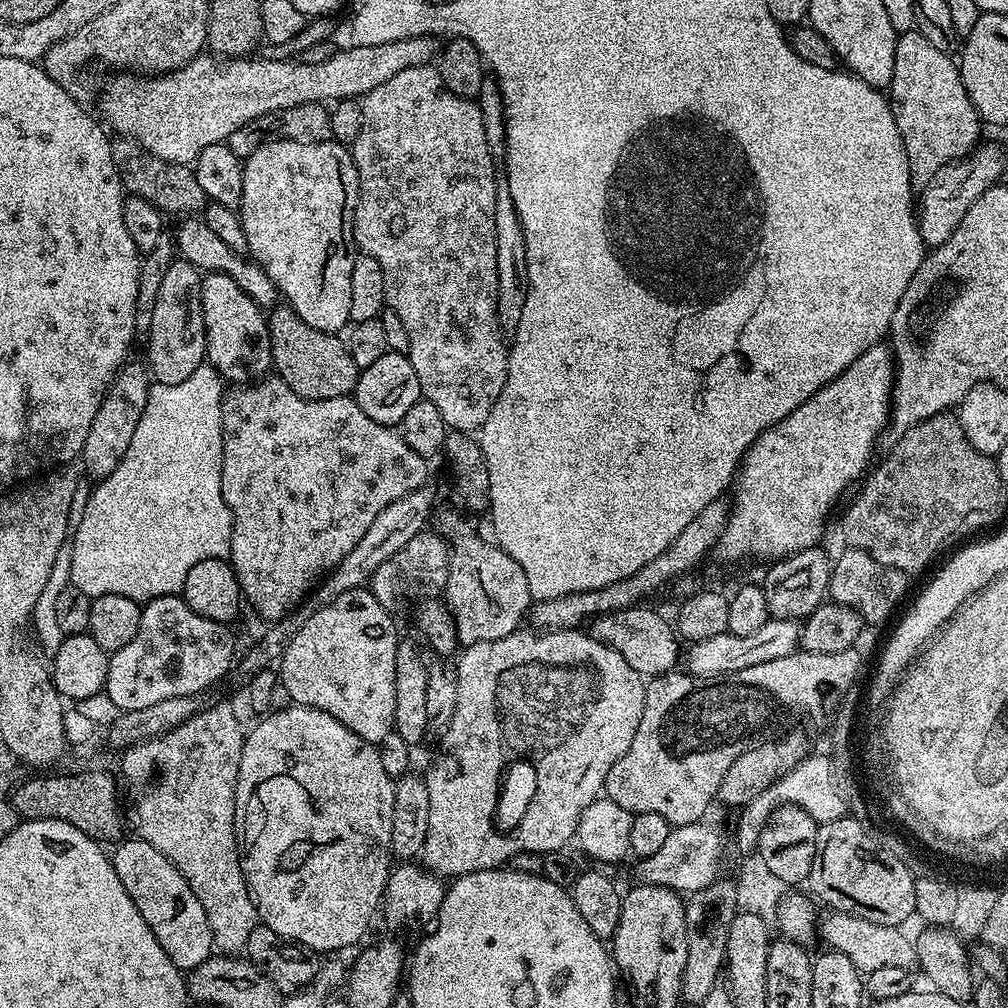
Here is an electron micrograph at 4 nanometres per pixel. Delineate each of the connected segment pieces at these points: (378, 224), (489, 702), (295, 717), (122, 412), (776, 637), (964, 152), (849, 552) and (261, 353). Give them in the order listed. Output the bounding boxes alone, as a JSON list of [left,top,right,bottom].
[[350,64,510,434],[420,628,646,878],[236,708,394,952],[82,363,150,482],[686,618,800,678],[890,30,982,186],[828,547,909,625],[201,272,272,386]]

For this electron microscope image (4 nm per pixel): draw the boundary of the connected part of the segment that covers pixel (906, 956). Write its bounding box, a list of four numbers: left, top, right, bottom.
[818,910,917,974]

